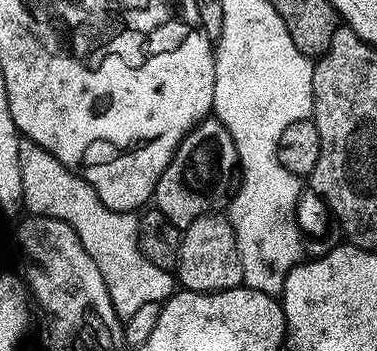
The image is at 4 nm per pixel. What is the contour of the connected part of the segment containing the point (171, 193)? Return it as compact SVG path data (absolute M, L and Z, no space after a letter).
M207 117L197 123L174 150L170 164L164 169L152 196L153 206L172 225L185 228L196 217L209 215L225 208L231 201L232 185L235 182L239 161L236 145L228 129L216 117Z

